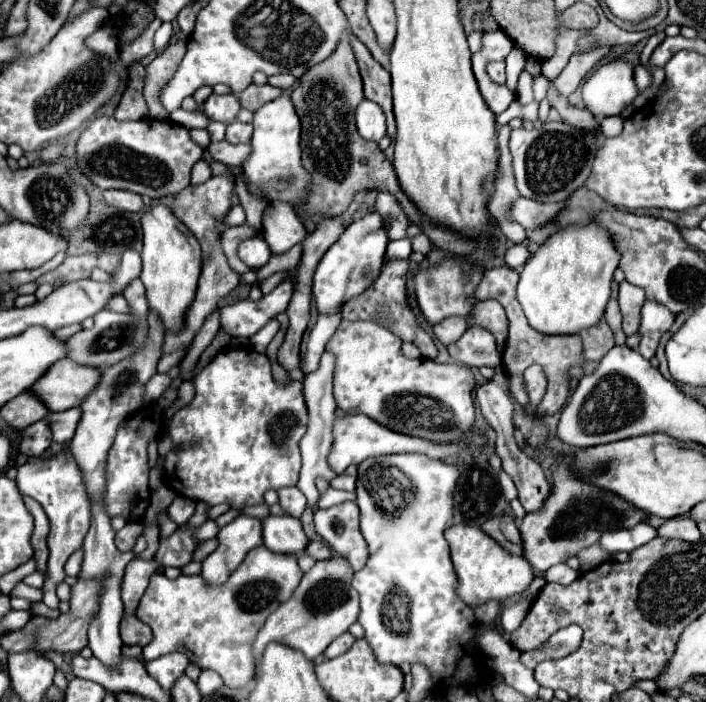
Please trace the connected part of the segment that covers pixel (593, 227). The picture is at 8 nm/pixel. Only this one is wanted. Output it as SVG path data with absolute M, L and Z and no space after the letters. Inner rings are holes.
M589 223L585 227L581 225L569 225L557 233L553 233L539 249L527 259L521 271L521 279L517 285L517 299L523 307L523 313L529 319L529 325L537 329L539 333L549 335L571 335L579 333L585 327L595 325L609 301L611 293L611 281L613 271L619 265L621 253L611 237L611 233L605 227L599 227L597 223Z

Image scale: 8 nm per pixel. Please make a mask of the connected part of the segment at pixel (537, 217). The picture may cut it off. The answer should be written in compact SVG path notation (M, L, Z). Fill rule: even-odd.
M519 197L513 201L513 205L509 209L509 219L513 219L519 225L529 225L529 229L537 229L543 223L551 221L561 211L561 207L563 207L563 203L543 205L543 203Z

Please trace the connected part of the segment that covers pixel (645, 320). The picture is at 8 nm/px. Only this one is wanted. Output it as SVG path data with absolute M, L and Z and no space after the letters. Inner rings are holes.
M645 301L641 307L641 325L639 325L639 353L651 360L657 350L661 335L673 325L675 315L657 301Z

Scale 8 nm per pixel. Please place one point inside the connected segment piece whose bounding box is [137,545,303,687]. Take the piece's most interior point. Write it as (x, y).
(215, 625)

